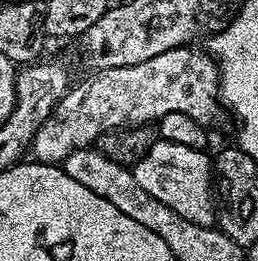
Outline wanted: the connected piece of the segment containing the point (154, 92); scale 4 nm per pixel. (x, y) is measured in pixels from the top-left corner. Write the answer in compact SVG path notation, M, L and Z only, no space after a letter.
M185 46L166 50L166 54L158 54L155 58L146 58L146 62L138 62L138 66L122 66L110 70L96 70L89 80L73 83L66 95L54 106L54 110L34 134L30 147L30 156L38 164L63 165L74 150L90 148L96 139L111 128L130 128L137 124L151 125L159 122L166 114L186 114L194 118L194 122L205 126L222 112L220 99L220 70L216 61L207 51L199 52L196 46Z

